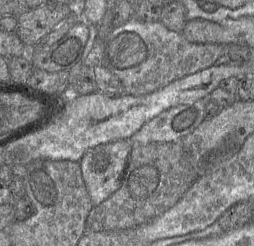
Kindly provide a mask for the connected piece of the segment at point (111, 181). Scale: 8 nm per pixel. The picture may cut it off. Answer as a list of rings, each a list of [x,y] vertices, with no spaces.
[[[122,139],[100,144],[83,154],[79,161],[82,177],[94,205],[121,186],[132,147],[130,140]]]

